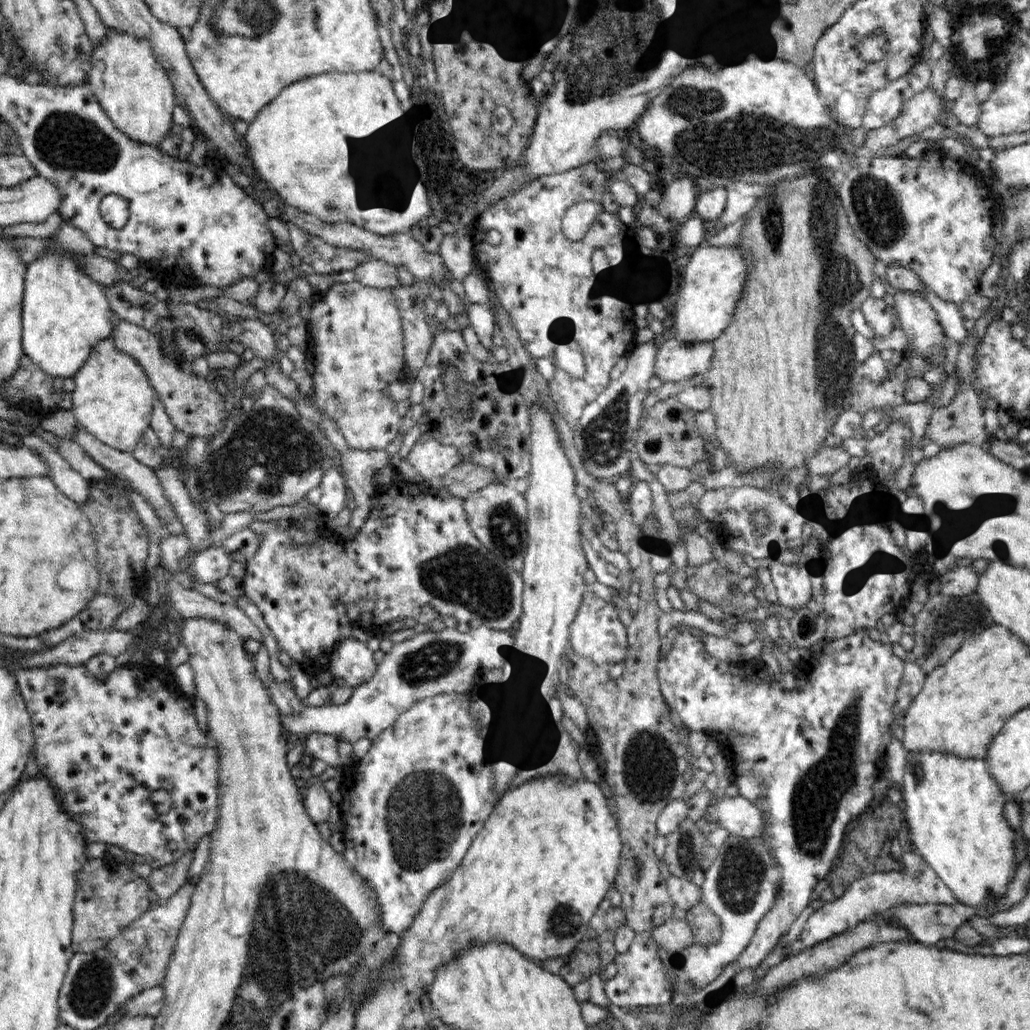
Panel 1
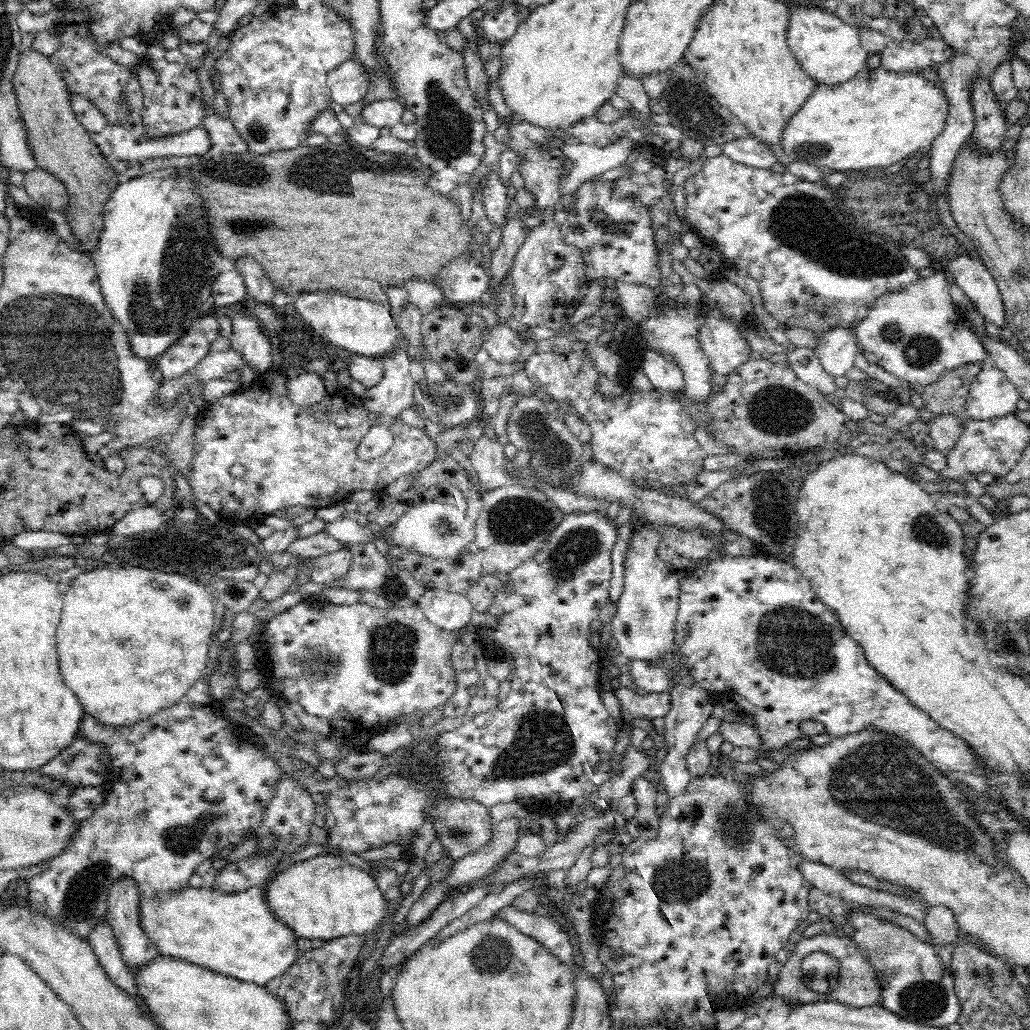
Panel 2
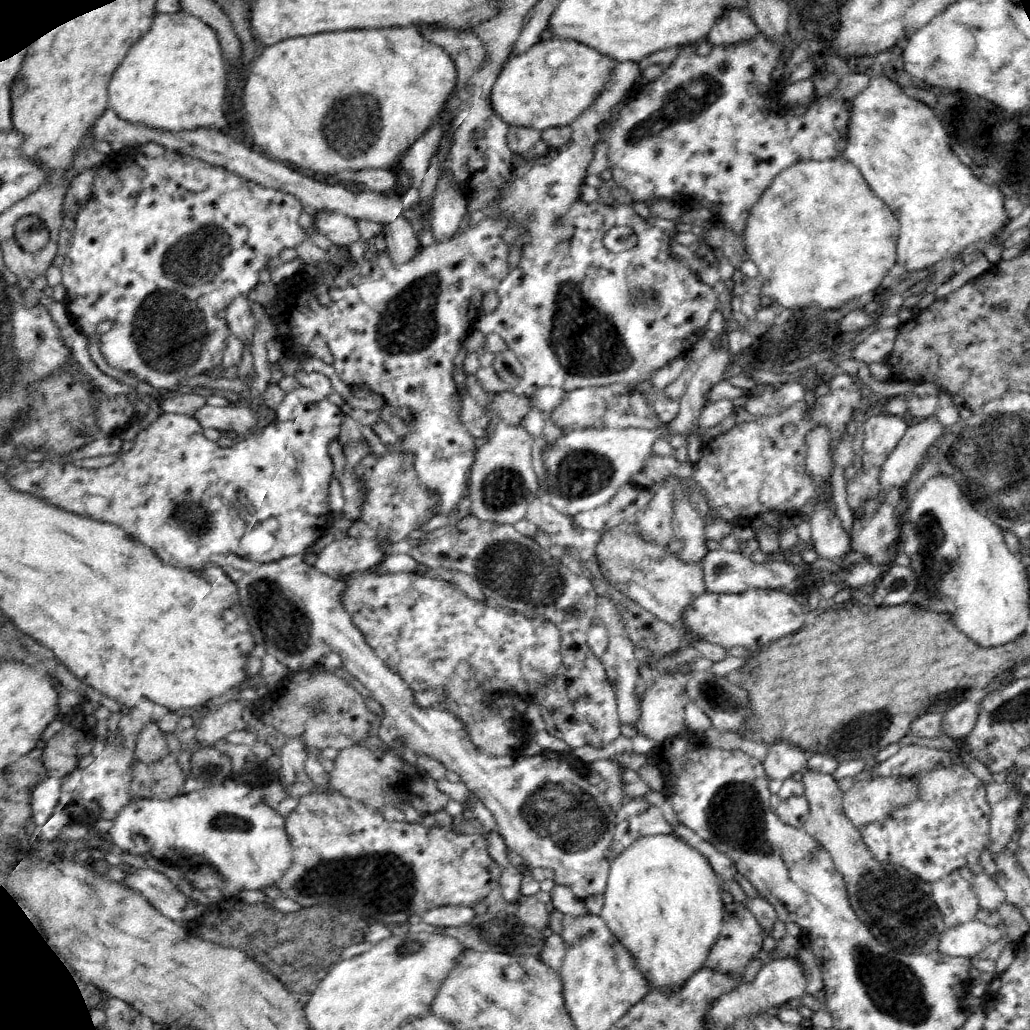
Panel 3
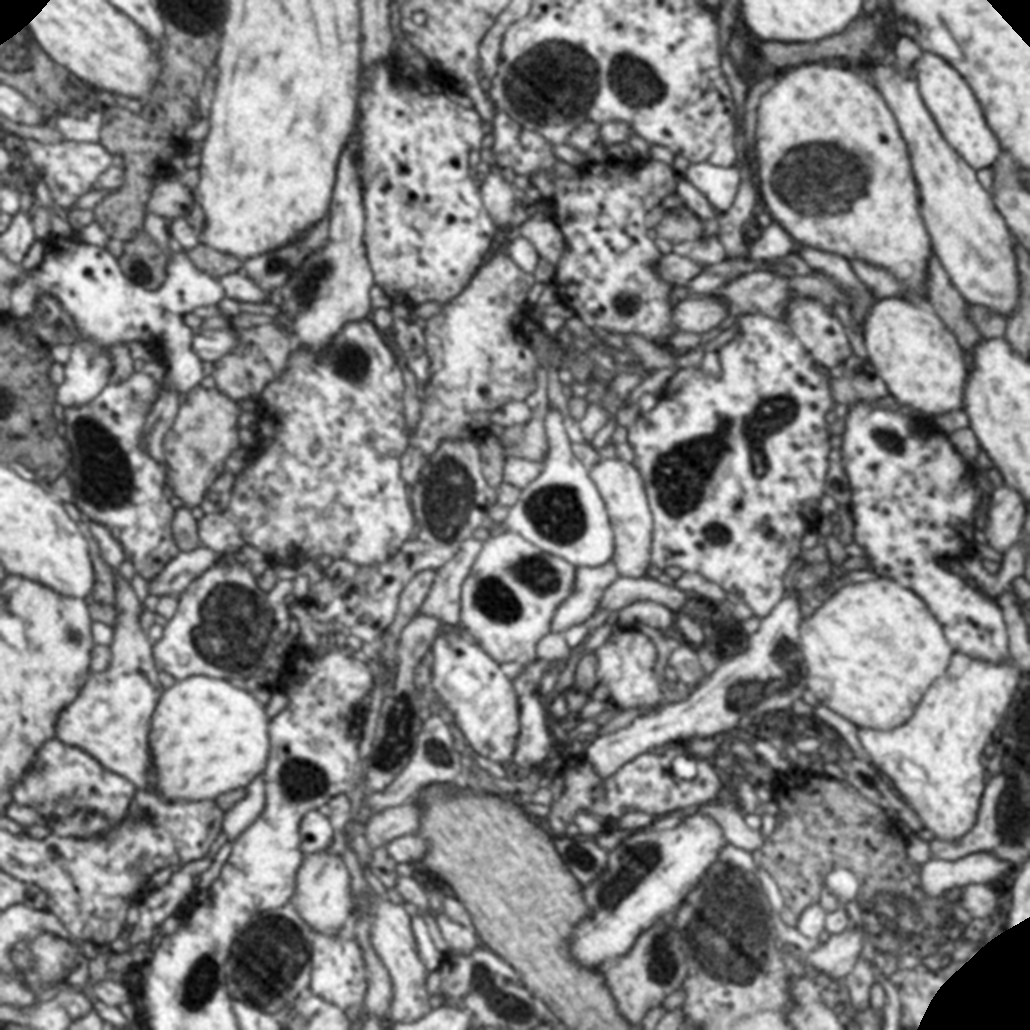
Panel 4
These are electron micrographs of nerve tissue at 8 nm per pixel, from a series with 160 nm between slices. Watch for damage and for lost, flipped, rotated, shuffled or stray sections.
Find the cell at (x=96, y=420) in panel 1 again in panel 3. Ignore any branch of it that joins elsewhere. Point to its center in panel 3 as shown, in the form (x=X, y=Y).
(x=550, y=84)

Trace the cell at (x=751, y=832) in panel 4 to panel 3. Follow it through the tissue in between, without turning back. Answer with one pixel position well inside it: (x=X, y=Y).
(x=921, y=434)

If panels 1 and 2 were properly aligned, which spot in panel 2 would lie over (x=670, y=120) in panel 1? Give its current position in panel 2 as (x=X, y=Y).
(x=153, y=311)

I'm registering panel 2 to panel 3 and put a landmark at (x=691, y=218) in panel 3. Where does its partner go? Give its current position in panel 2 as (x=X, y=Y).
(x=240, y=713)

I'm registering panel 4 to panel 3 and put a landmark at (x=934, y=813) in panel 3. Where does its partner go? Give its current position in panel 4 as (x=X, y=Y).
(x=371, y=967)

